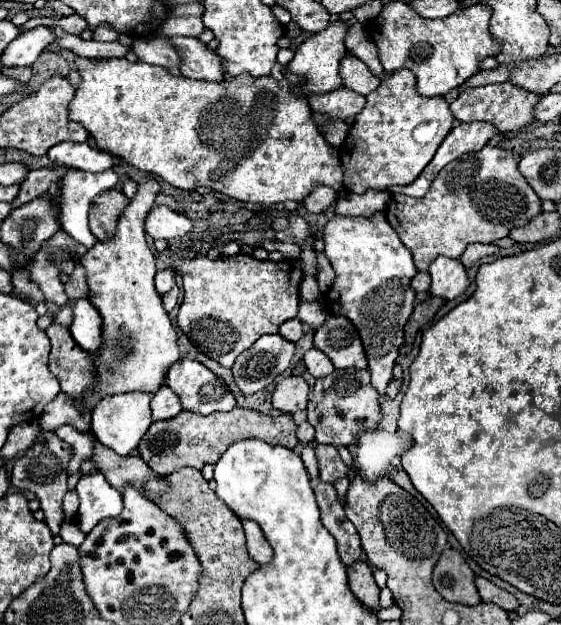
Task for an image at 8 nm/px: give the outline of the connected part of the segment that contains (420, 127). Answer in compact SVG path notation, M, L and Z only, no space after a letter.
M354 23L346 33L346 49L352 55L356 55L358 59L362 59L368 65L368 69L372 69L382 79L380 87L372 95L366 95L366 107L356 115L354 125L350 127L350 133L344 141L344 145L340 147L340 161L344 167L344 187L350 193L364 193L368 189L380 191L380 189L388 189L392 185L412 183L422 173L422 169L430 163L436 149L440 147L444 137L454 127L454 115L452 115L446 99L418 95L416 93L416 77L406 69L396 71L392 75L384 75L380 59L378 59L378 49L376 49L374 41L372 39L368 41L368 39L370 37L366 35L366 29L362 23Z

